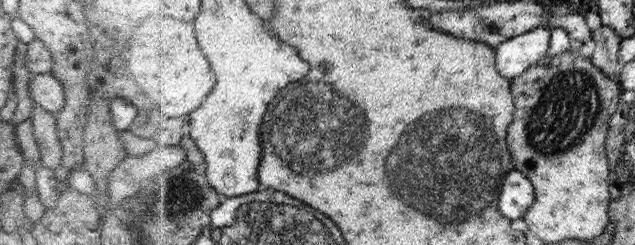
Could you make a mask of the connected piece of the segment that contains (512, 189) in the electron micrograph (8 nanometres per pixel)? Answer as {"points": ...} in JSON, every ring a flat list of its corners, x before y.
{"points":[[511,171,504,179,504,191,500,191,500,213,507,219,520,219,535,205,535,188,521,171]]}

